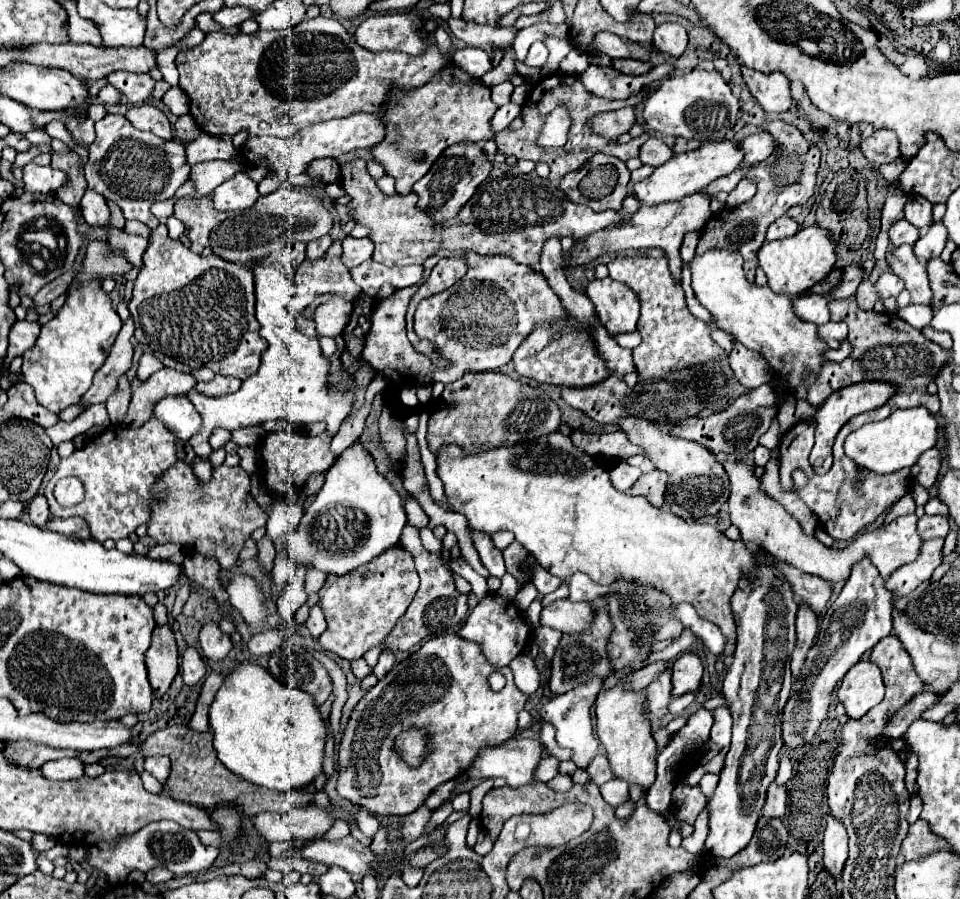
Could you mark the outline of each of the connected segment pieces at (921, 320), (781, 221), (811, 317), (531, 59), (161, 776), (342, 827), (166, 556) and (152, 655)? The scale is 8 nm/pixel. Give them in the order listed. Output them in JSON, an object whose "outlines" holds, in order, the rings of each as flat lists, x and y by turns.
{"outlines":[[[928,305,926,307,916,307,918,311,910,311,910,317,906,317,906,321,912,325,912,327,916,327,916,329,922,329,922,327,926,327,928,323,930,323,930,319,932,319,932,309,928,309]],[[778,217,770,227,768,227,768,241,780,239,780,237,790,237,794,233,798,233,800,225,790,219,790,217]],[[800,295,794,301,794,311,800,319,814,323,814,325,824,325,830,321,830,311,828,311,828,297,826,295]],[[540,41,540,43,534,43,534,45,530,47,526,65,530,65,530,67,542,67,542,65,546,63,546,59,548,59,548,49,546,49,546,45]],[[152,755,144,759,144,769,152,773,160,783,164,783,170,775,170,757,168,755]],[[336,819,334,825,332,825,332,829,328,831,326,839,330,839,330,841,340,841,340,839,344,839,344,837,348,837,348,835,350,835,350,825,348,825,346,821,342,821,342,819]],[[166,543,166,545,154,545,148,551,150,559,160,559,160,561,172,561,172,563,182,563,184,561,184,551,176,543]],[[156,625,146,651,146,669,154,697,162,697,178,673,176,639,170,625]]]}

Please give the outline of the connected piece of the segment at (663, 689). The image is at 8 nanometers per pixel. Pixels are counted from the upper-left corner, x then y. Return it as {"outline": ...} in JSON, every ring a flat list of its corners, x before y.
{"outline":[[662,671,646,689,648,697,648,707,650,711,660,719,668,713,668,703,670,703,670,671]]}

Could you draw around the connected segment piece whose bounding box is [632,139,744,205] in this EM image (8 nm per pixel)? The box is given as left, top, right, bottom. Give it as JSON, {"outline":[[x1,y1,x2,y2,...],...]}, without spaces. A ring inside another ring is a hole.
{"outline":[[724,139,724,141,706,143,694,151,674,155,670,161,656,167,648,179,644,179,632,187,632,195,636,195,642,205,658,205,664,201,678,201,690,193,704,191,714,179,730,175,734,169,738,169,742,165,742,161,744,161,744,151,740,149,740,145,736,141]]}

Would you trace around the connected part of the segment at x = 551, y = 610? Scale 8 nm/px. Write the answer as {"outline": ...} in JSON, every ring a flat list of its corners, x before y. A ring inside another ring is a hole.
{"outline":[[568,599,554,601,542,609,540,623,562,633,584,633,592,627,596,617,592,603,572,603]]}

